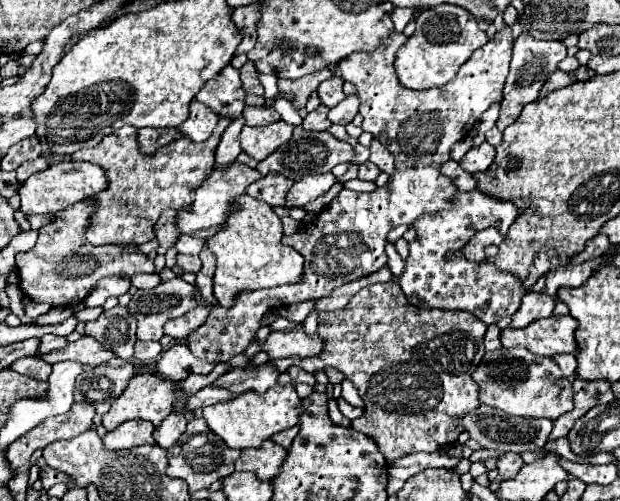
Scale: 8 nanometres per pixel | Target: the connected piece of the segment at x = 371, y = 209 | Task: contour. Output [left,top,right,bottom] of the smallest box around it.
[187,25,513,363]

